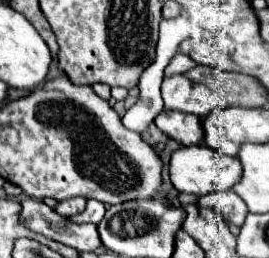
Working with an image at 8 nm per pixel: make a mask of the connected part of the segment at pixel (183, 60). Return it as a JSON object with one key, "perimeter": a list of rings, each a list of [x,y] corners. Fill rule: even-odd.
{"perimeter":[[[177,53],[171,61],[169,61],[169,65],[165,67],[165,77],[171,77],[171,75],[177,75],[177,73],[185,73],[185,71],[189,71],[189,69],[193,69],[197,63],[191,59],[191,57],[187,57],[187,55],[181,55],[181,53]]]}

